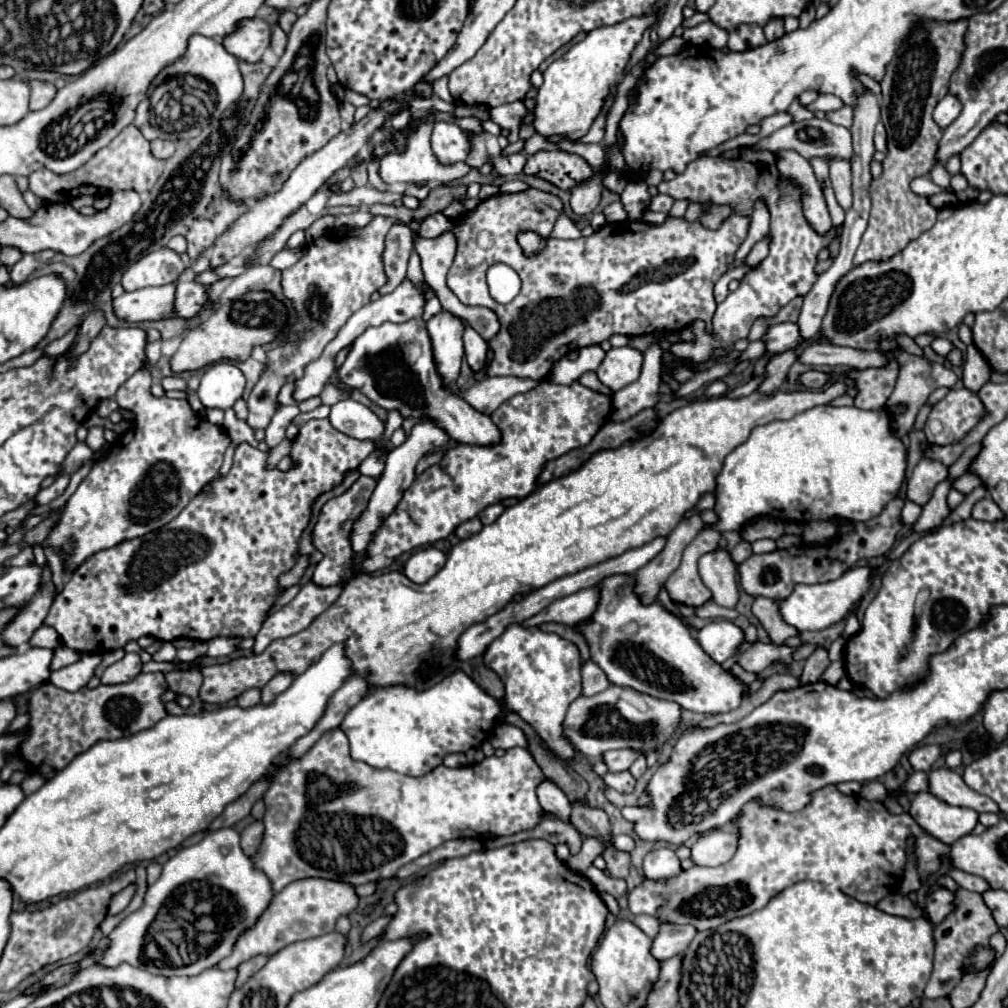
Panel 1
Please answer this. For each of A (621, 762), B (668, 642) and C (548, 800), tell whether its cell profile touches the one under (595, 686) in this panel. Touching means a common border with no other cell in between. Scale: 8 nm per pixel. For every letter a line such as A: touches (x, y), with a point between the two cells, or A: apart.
A: apart
B: touches (601, 669)
C: apart

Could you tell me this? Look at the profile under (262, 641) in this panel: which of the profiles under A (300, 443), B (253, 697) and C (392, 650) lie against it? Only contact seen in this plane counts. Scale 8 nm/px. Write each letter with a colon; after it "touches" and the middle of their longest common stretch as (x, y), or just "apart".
A: touches (261, 626)
B: apart
C: touches (306, 627)

